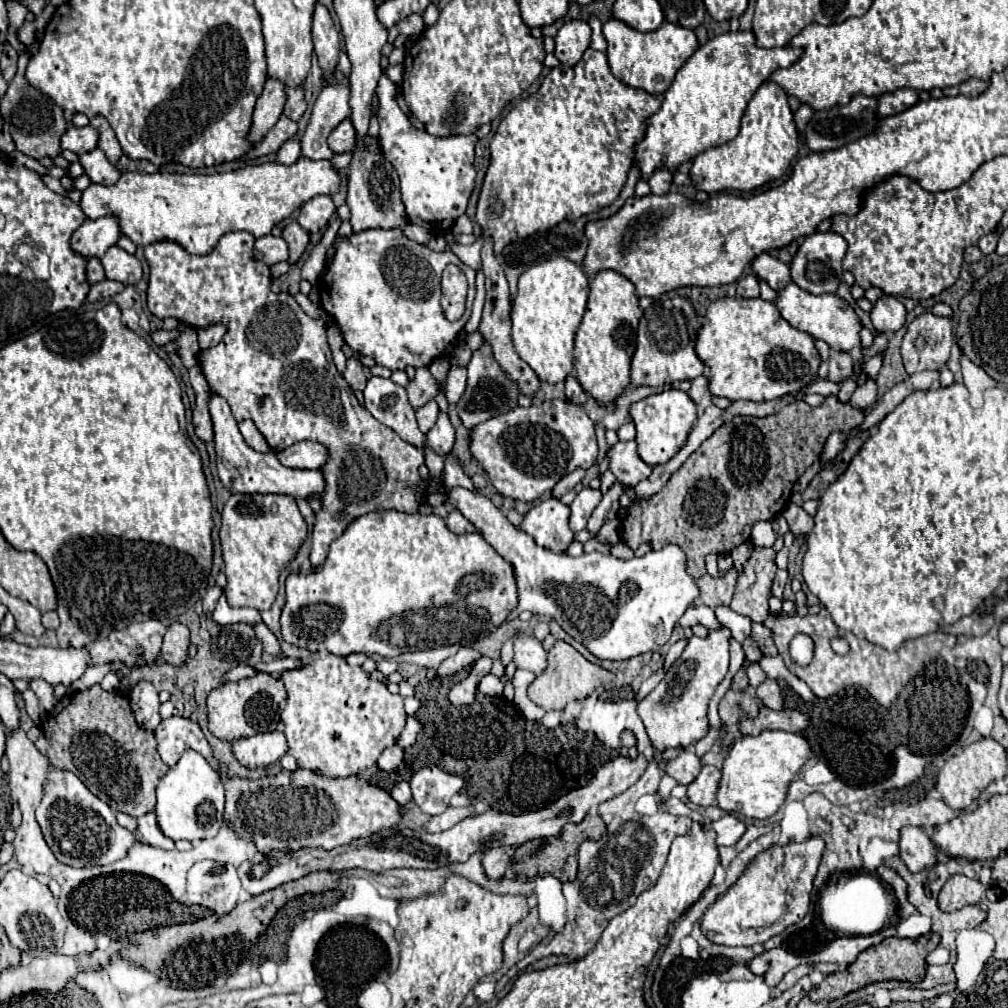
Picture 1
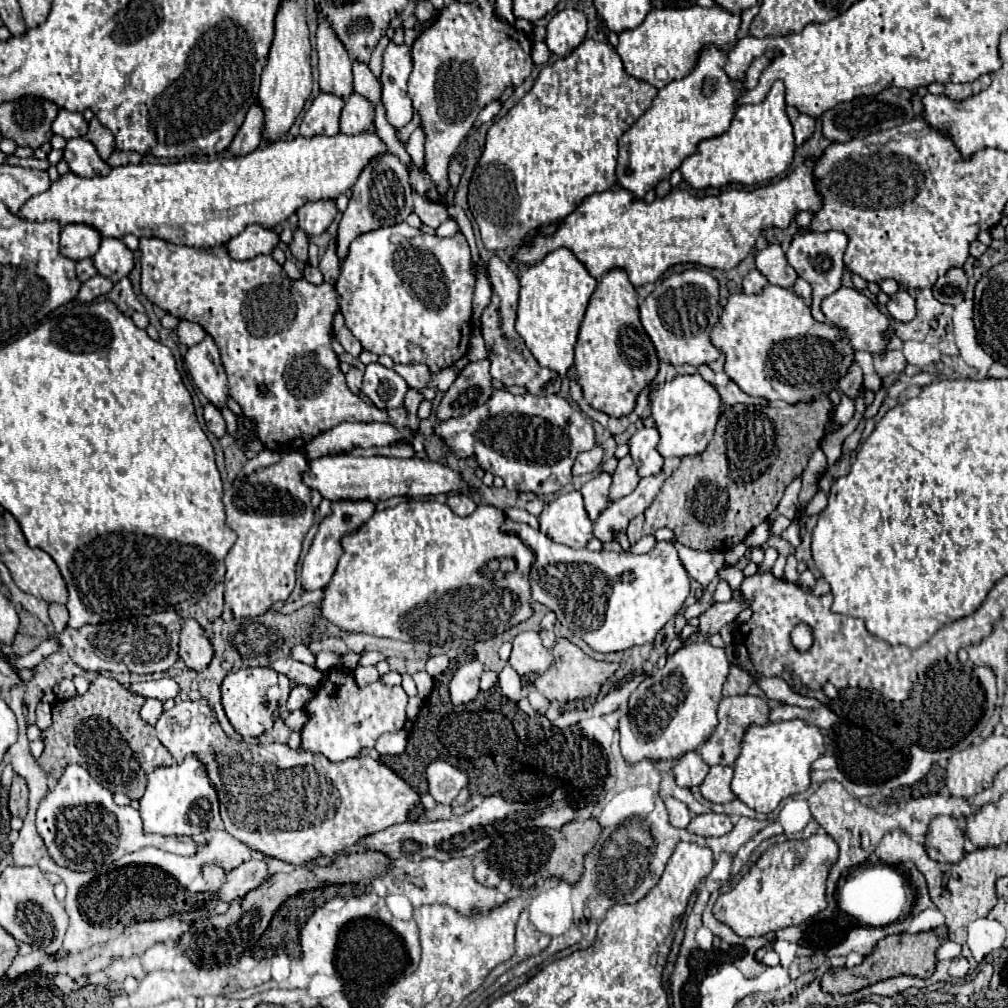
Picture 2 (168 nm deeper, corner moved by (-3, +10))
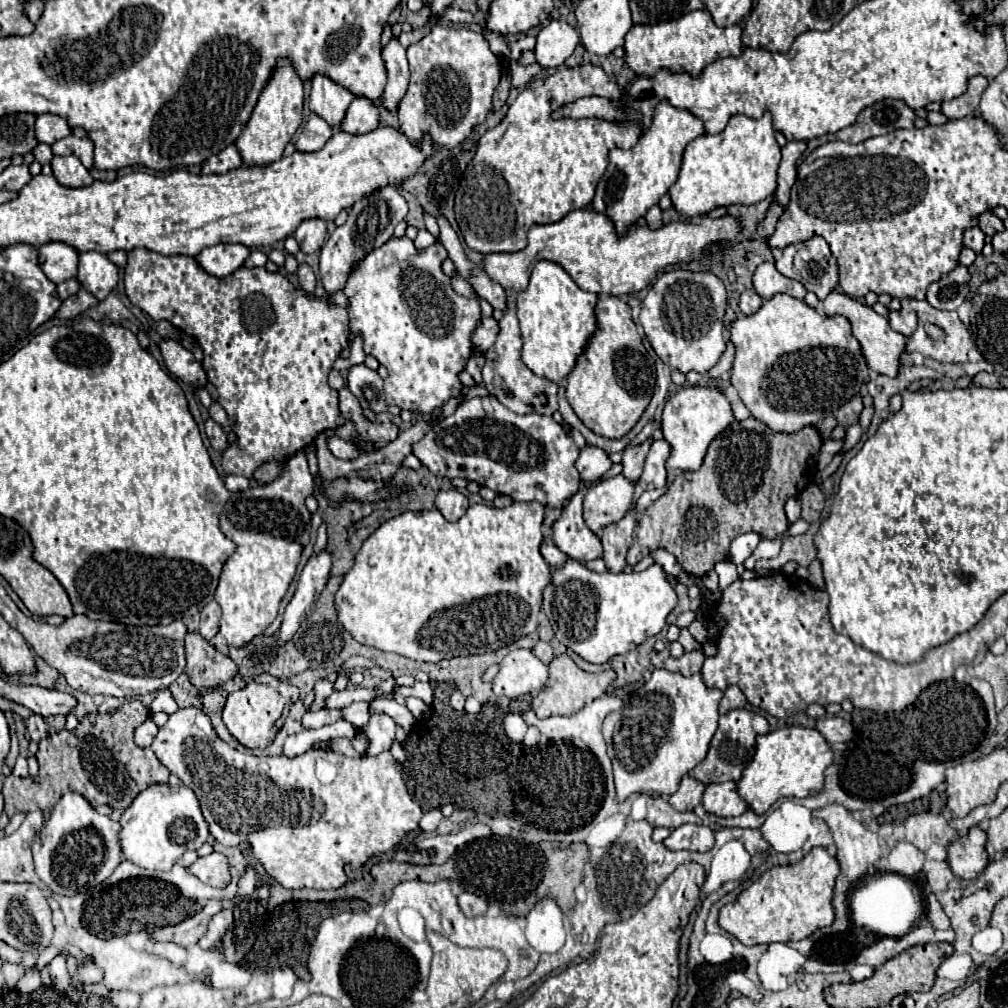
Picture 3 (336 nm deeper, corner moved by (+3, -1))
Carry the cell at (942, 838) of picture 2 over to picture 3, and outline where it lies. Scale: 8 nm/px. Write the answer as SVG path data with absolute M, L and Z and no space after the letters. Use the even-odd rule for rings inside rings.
M972 827L968 835L958 837L948 845L948 865L956 877L972 879L988 863L988 853L984 849L986 833L980 827Z

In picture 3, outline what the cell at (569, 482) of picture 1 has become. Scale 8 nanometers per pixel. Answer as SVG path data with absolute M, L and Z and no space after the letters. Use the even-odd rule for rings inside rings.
M586 445L576 459L576 469L578 469L582 481L600 479L610 467L612 467L612 463L610 463L608 455L594 445Z

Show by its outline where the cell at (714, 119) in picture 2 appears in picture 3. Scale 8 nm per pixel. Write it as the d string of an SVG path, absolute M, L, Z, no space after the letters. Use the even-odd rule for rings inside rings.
M662 99L654 107L652 125L638 139L638 143L632 149L610 151L610 165L596 187L592 209L608 215L616 231L622 235L628 229L628 225L644 217L646 211L652 205L656 205L664 193L668 193L668 189L678 177L680 161L686 145L704 133L706 133L704 123L696 115L692 115L686 109L676 109L668 103L668 99Z

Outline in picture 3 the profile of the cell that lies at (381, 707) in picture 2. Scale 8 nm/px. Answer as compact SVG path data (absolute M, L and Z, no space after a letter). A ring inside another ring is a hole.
M372 713L368 727L358 729L362 737L366 737L366 753L368 757L374 757L394 743L394 733L396 733L396 723L390 715L386 713Z

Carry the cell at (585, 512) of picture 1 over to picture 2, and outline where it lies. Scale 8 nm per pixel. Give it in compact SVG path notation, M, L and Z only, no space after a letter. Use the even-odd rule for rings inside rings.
M602 472L598 474L596 478L588 480L584 486L582 486L582 496L584 496L584 504L586 504L586 512L590 516L590 520L598 520L598 516L602 514L602 510L606 510L606 506L610 504L610 496L608 496L608 490L610 490L610 484L612 484L612 476Z

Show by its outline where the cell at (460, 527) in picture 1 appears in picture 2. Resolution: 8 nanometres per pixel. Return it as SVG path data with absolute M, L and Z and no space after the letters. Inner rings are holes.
M448 494L446 504L458 516L470 516L476 510L476 504L468 494Z

